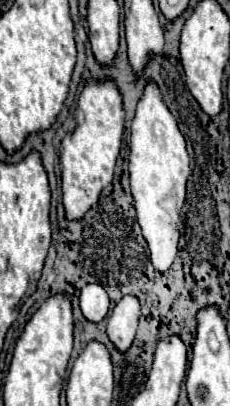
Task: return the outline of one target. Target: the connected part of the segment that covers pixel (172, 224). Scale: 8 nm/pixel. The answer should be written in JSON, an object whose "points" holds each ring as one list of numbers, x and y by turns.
{"points":[[150,80,138,100,132,120,130,138,130,186,138,224,152,252,152,264,158,272,166,272,178,252,180,236,180,208,186,198,186,180,190,176,190,158,186,140,178,130,178,122,162,100,160,88]]}

